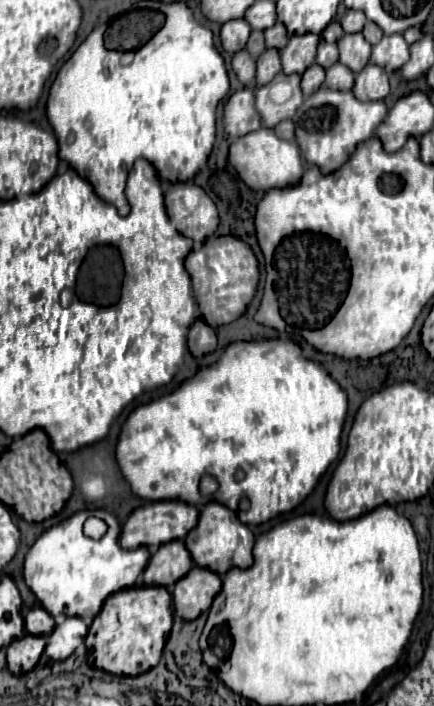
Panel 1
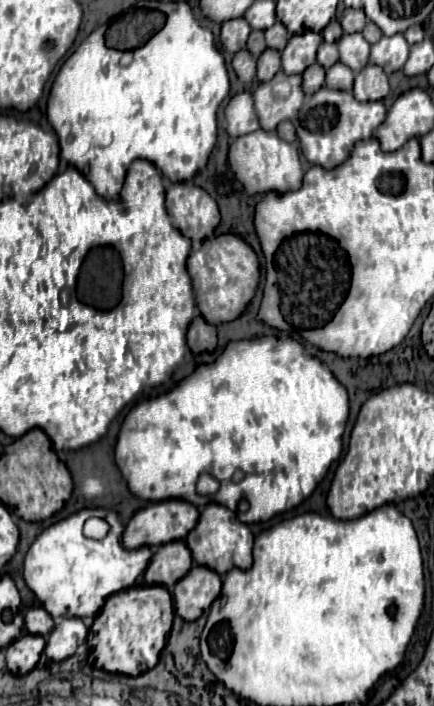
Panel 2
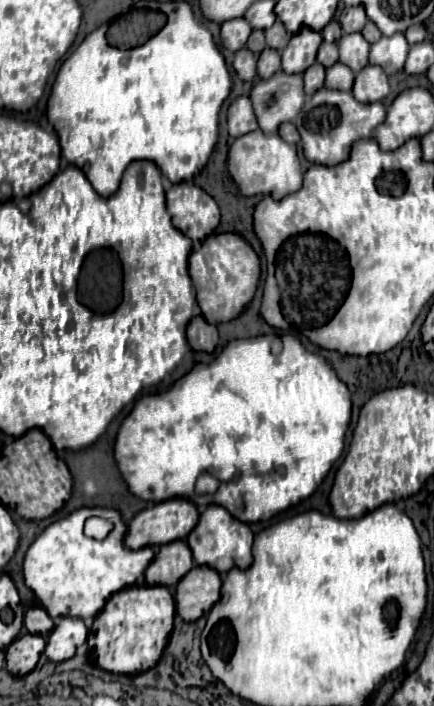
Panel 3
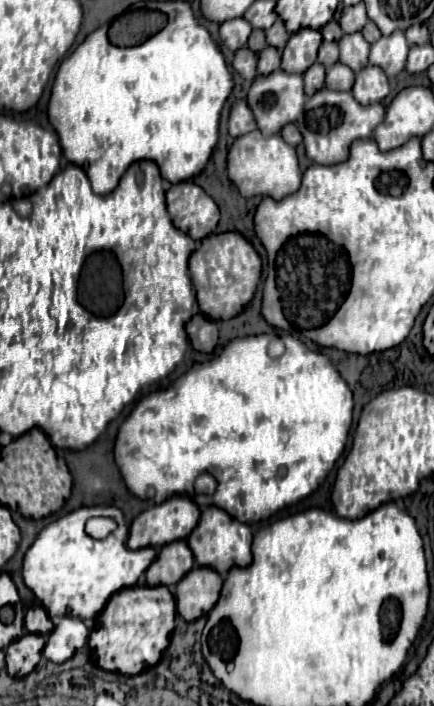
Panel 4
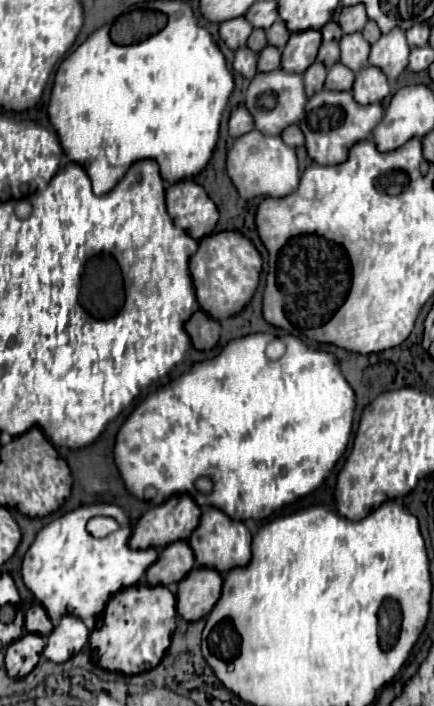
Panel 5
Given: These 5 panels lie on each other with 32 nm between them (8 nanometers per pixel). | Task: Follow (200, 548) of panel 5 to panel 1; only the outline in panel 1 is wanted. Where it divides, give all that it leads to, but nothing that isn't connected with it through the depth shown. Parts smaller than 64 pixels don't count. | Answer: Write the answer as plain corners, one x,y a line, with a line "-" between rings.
208,502
204,510
200,512
200,522
194,530
188,532
184,538
184,544
194,560
196,566
200,568
210,568
216,574
228,572
228,568
250,568
252,564
252,546
254,546
254,534
246,524
234,516
230,508
226,508
220,502

